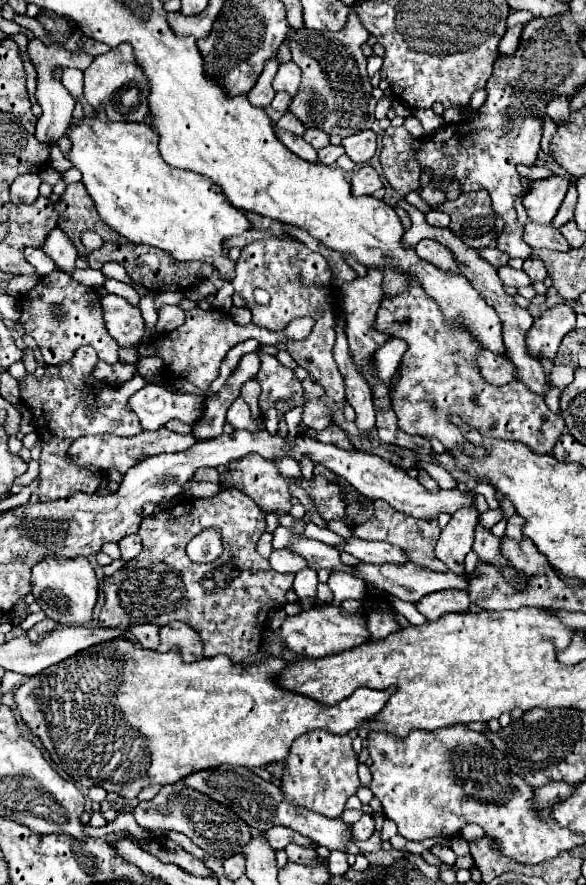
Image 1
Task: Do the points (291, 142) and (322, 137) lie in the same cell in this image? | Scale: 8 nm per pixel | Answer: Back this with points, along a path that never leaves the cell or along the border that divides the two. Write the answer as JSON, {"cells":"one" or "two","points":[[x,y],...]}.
{"cells":"two","points":[[303,137],[306,139],[306,142],[308,142],[308,144],[311,144],[318,151]]}

